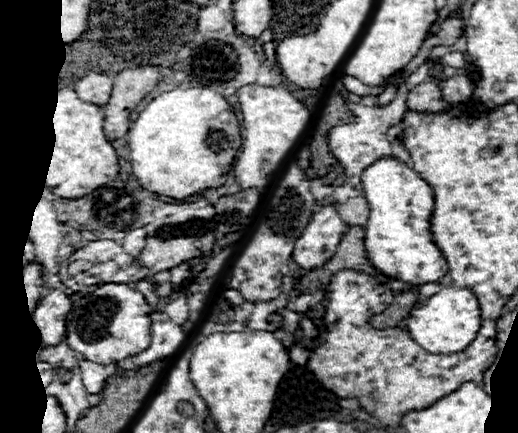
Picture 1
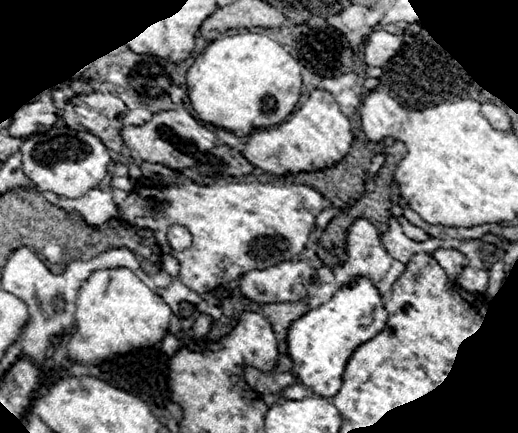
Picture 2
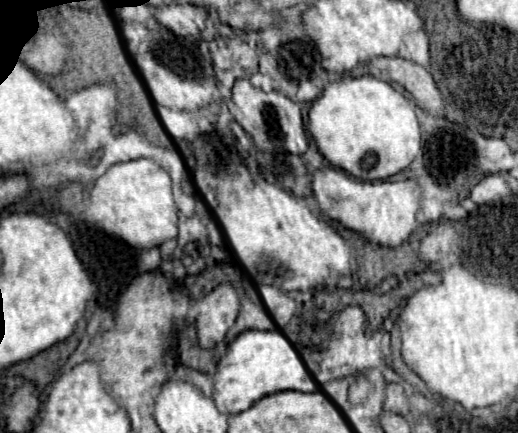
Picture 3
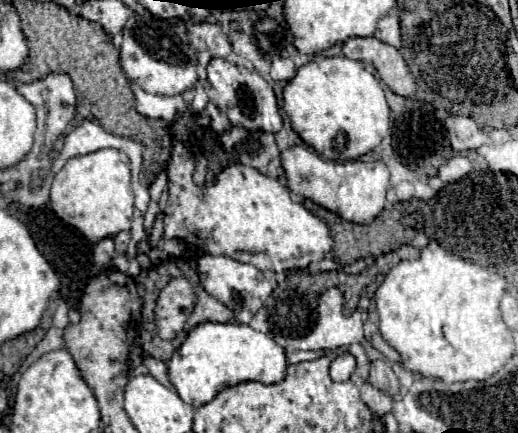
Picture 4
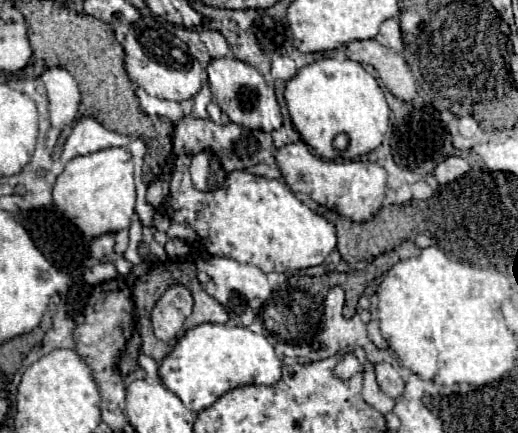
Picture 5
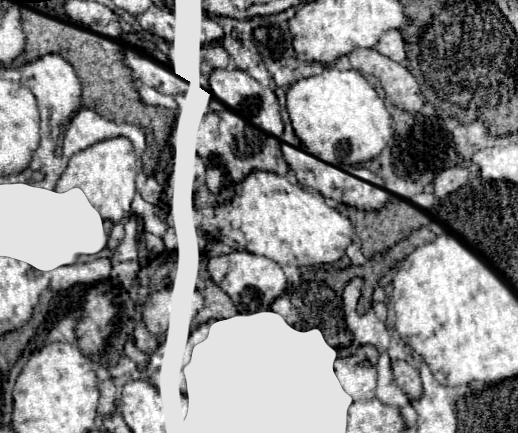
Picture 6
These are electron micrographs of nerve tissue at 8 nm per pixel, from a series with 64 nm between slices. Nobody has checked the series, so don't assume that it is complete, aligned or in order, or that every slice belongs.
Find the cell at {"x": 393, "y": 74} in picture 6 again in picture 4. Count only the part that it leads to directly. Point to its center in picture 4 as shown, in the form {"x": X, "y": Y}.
{"x": 393, "y": 71}

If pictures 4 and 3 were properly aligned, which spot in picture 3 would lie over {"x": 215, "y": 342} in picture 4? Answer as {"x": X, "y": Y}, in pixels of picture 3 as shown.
{"x": 254, "y": 352}

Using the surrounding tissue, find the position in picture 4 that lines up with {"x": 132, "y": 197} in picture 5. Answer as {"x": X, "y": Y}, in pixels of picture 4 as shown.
{"x": 132, "y": 197}

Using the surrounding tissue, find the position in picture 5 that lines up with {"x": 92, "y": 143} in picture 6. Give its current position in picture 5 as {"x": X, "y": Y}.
{"x": 92, "y": 150}

